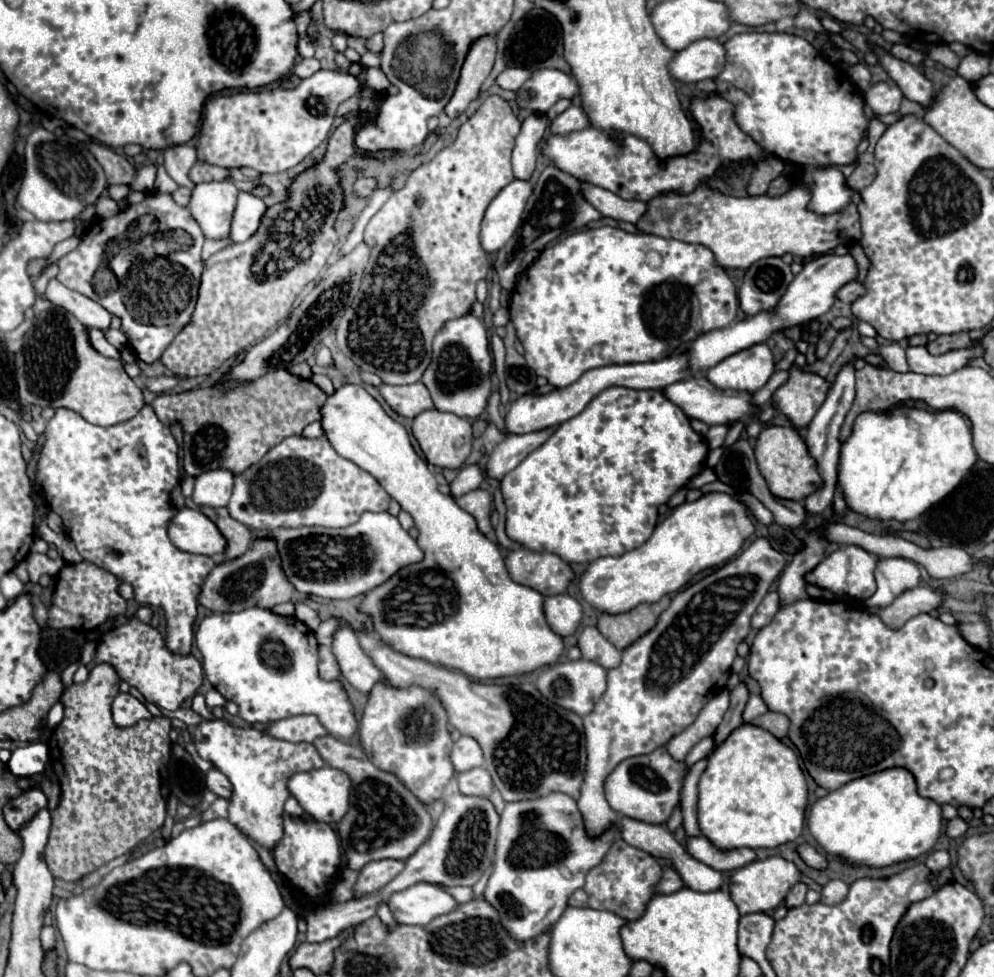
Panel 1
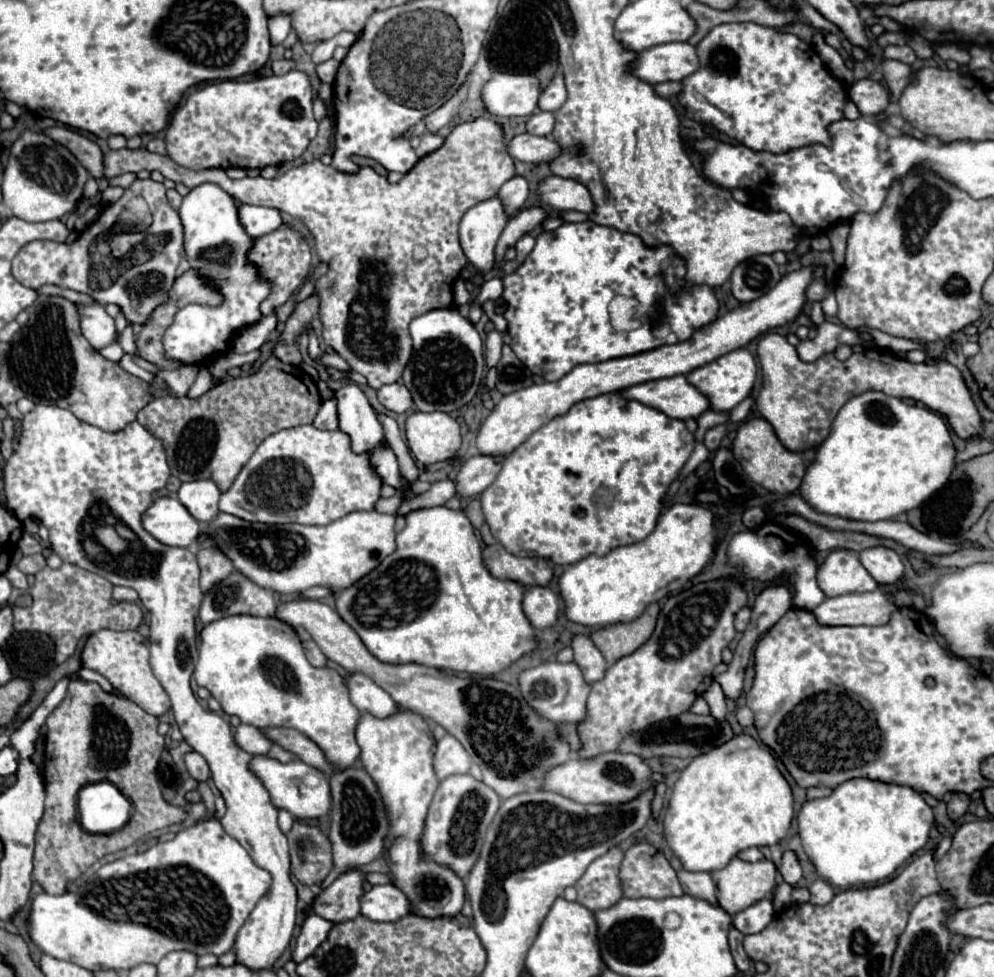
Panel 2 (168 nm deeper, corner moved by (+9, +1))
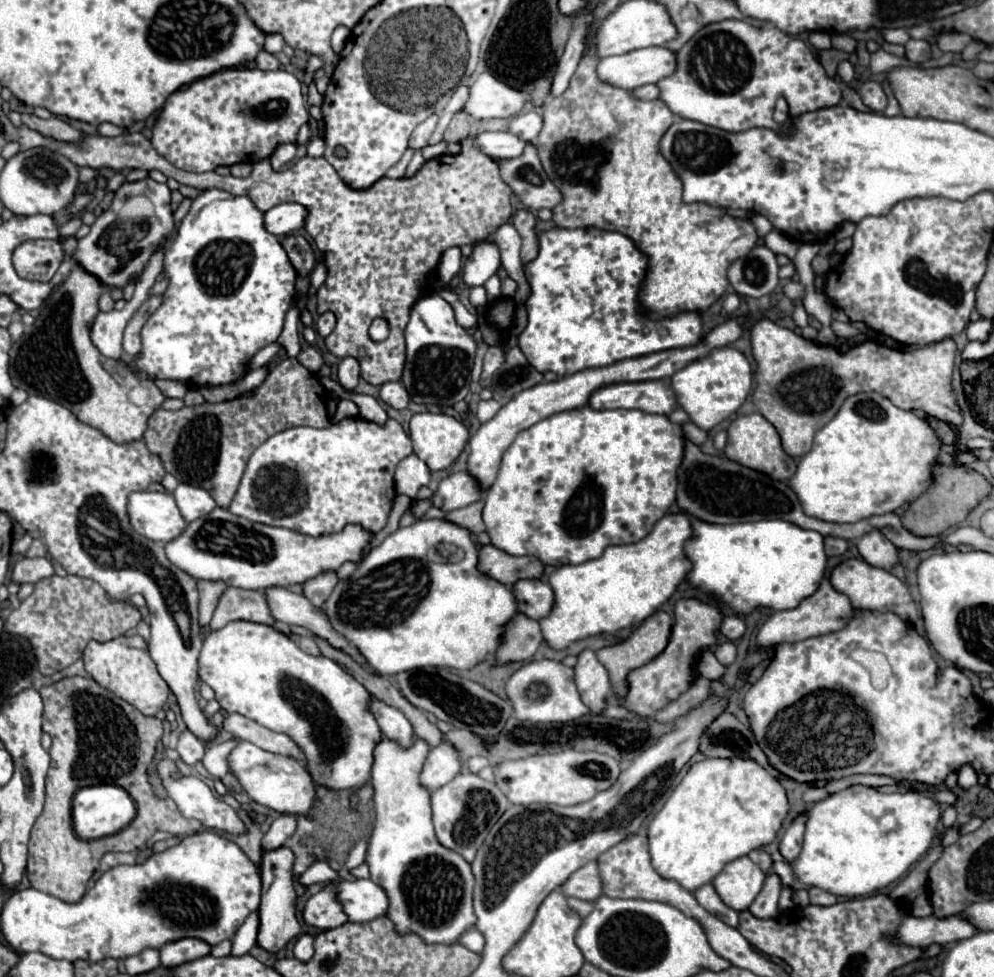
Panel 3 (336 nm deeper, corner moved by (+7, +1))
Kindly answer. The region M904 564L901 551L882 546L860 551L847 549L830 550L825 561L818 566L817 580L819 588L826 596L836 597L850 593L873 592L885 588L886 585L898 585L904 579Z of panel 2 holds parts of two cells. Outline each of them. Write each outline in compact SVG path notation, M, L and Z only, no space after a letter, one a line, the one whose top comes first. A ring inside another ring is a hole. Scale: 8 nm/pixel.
M877 546L860 551L858 555L861 565L881 588L886 585L899 586L899 581L904 579L901 551Z
M847 549L830 550L818 566L817 580L821 591L831 597L881 589L861 565L858 553Z

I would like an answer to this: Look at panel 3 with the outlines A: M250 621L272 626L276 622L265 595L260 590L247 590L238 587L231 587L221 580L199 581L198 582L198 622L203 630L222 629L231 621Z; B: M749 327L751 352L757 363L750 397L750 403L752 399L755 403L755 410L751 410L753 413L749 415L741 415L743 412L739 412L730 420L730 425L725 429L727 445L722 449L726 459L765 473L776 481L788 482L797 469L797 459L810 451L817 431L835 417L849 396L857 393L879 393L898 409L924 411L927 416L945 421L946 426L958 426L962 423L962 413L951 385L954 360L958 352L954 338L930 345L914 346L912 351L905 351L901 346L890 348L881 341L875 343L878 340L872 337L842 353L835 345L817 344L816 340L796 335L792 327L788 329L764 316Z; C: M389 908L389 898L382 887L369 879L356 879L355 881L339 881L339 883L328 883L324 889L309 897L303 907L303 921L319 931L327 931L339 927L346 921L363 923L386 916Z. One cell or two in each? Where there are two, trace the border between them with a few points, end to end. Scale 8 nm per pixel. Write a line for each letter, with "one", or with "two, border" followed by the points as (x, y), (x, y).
A: two, border (227, 585), (217, 601), (207, 625), (208, 628)
B: two, border (754, 410), (776, 430), (782, 448), (796, 459)
C: two, border (333, 883), (332, 891), (348, 920)

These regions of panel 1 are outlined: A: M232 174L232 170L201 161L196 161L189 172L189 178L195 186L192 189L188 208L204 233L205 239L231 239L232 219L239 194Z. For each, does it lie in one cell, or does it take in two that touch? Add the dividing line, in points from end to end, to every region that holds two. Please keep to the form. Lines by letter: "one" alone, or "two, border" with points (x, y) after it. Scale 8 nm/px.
A: two, border (231, 178), (203, 181), (194, 184)

